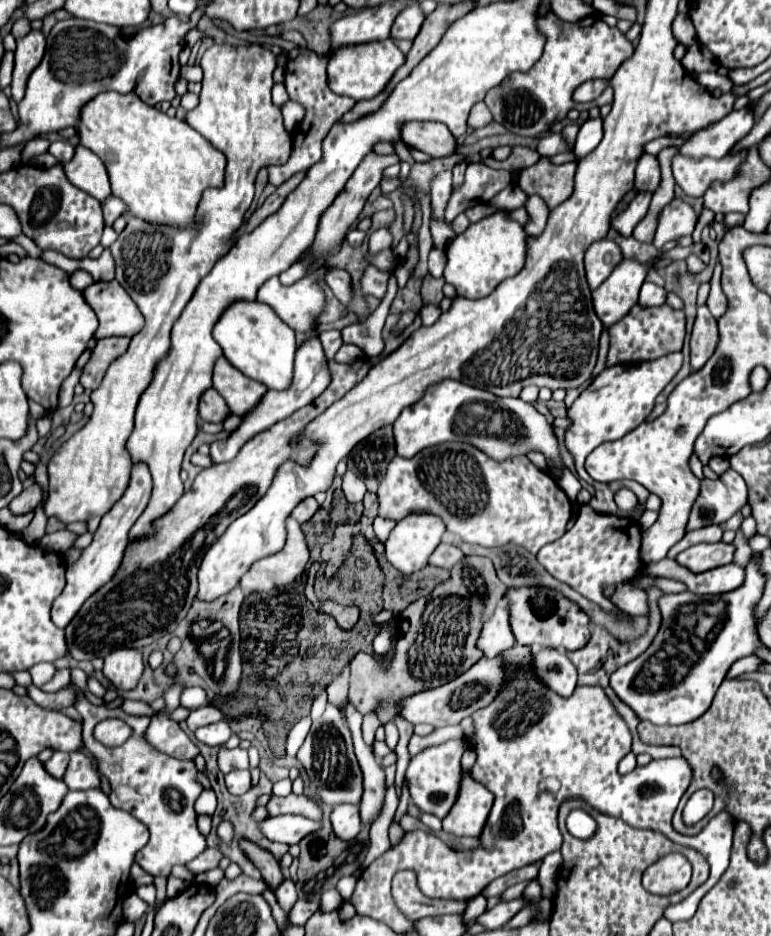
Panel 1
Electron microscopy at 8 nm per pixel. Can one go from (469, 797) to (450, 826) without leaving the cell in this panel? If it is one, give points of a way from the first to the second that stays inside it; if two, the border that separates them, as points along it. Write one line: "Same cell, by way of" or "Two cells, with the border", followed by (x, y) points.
Same cell, by way of (452, 827)

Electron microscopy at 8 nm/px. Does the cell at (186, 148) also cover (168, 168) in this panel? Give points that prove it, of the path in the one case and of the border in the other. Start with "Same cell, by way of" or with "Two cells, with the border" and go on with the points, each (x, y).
Same cell, by way of (179, 160)

